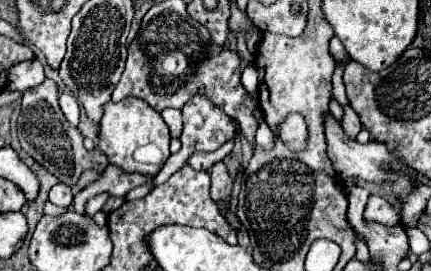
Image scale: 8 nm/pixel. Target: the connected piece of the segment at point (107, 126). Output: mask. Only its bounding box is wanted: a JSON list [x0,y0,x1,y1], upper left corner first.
[97,97,171,179]

